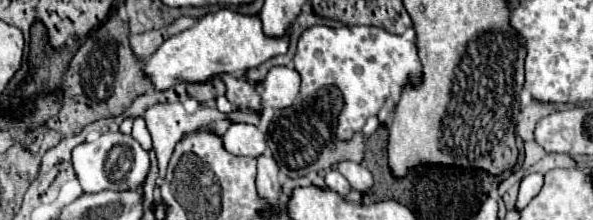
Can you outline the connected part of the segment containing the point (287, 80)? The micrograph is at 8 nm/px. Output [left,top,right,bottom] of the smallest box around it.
[262,66,300,110]

